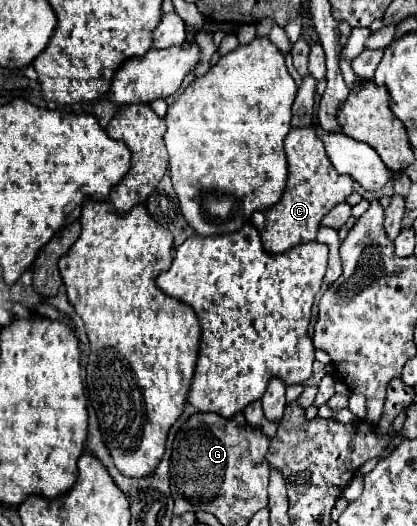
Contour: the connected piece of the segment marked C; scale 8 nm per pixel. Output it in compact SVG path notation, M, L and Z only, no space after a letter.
M313 126L291 128L285 138L285 156L289 176L281 200L275 206L259 210L251 216L253 226L259 230L263 248L269 254L281 254L297 244L315 240L323 216L353 192L353 180L333 170L329 158L325 156L323 142L321 138L317 138Z

